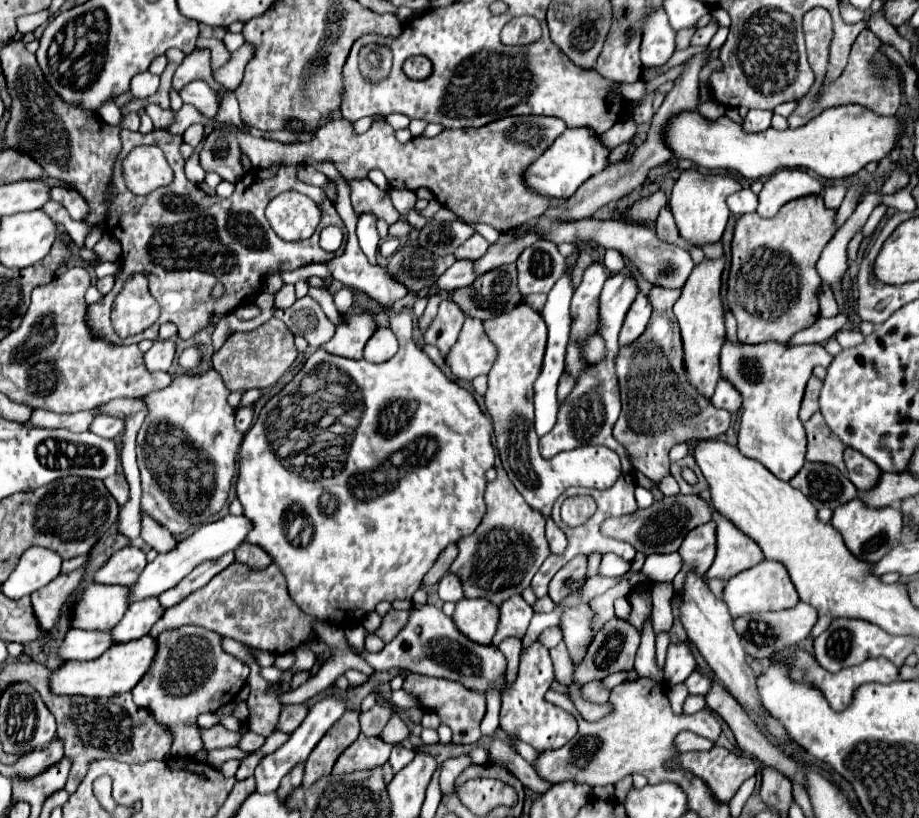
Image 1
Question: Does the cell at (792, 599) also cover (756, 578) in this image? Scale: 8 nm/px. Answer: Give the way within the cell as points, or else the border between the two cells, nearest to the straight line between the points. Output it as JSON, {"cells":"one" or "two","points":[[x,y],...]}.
{"cells":"one","points":[[771,593]]}

